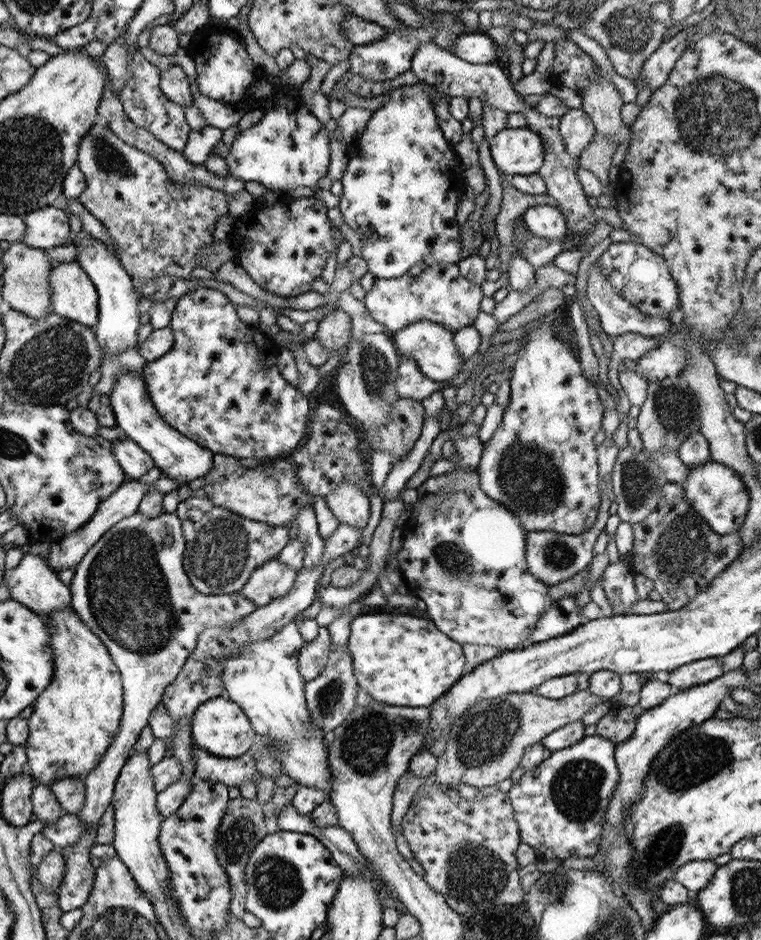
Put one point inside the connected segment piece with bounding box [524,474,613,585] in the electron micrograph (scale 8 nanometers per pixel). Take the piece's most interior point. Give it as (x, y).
(551, 557)

